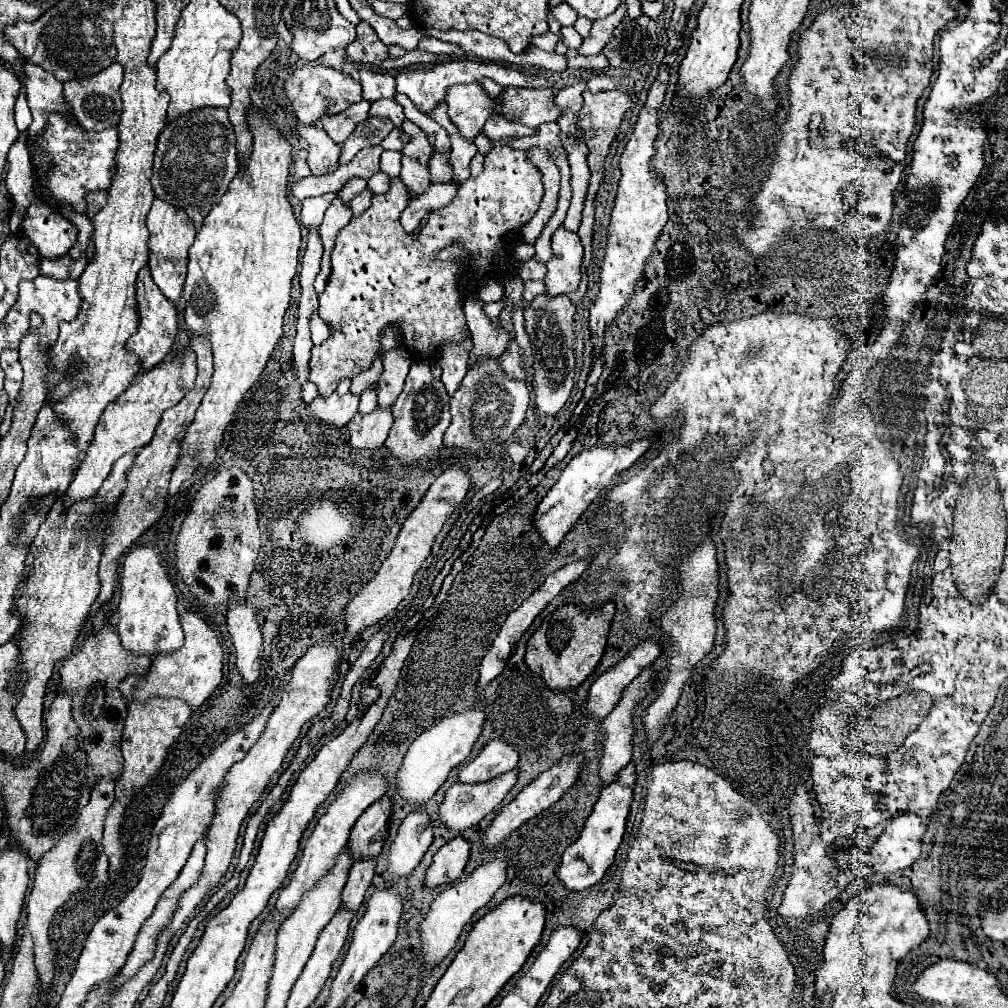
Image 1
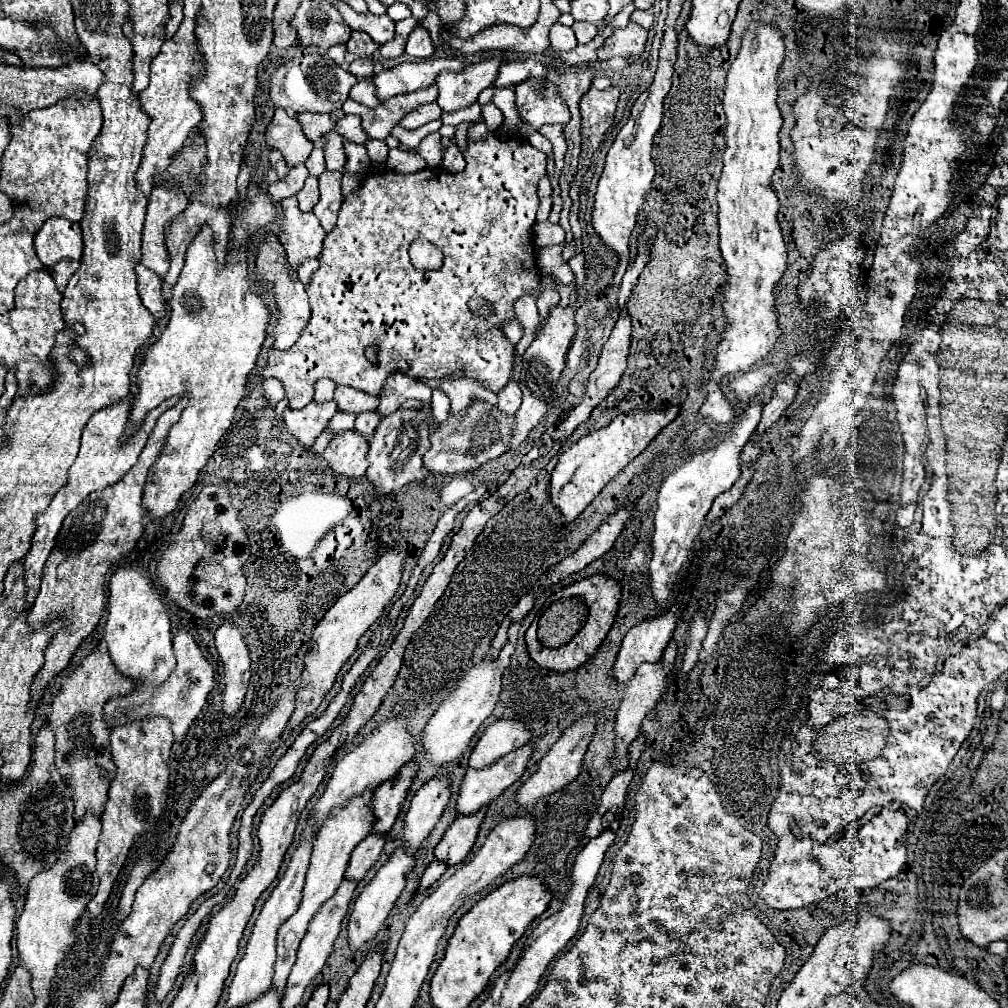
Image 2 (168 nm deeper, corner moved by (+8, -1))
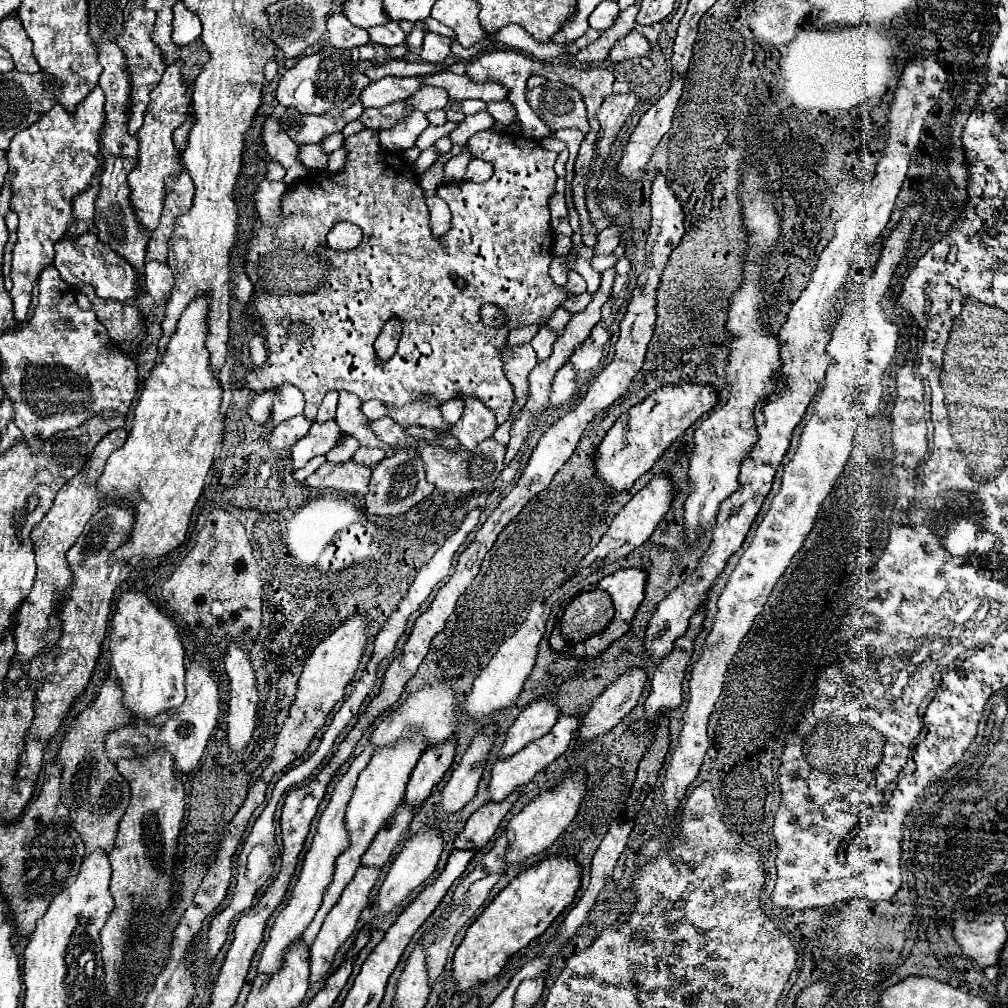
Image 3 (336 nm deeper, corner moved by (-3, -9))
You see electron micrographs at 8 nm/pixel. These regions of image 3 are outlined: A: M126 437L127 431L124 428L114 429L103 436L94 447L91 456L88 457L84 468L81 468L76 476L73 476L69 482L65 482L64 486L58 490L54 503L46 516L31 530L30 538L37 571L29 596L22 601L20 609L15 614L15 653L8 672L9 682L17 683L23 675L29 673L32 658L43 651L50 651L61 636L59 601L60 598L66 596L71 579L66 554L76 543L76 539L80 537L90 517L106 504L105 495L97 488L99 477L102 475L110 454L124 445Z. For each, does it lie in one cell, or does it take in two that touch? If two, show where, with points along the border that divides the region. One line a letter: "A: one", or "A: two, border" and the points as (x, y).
A: one

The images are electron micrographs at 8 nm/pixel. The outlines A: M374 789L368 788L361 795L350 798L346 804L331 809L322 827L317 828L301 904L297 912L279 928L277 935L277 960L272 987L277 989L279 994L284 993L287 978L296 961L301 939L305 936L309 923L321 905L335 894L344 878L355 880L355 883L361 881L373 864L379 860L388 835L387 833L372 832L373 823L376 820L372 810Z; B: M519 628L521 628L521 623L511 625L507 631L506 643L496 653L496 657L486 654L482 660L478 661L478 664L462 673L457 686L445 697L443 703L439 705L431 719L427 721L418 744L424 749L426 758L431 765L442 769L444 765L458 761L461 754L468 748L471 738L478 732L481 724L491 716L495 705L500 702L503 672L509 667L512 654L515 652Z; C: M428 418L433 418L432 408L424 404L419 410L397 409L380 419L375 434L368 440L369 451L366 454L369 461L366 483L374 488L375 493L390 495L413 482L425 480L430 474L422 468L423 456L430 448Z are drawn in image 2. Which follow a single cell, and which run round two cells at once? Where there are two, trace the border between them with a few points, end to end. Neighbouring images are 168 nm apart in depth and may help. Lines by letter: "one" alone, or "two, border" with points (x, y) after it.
A: two, border (371, 830), (350, 852), (344, 877)
B: one
C: one

